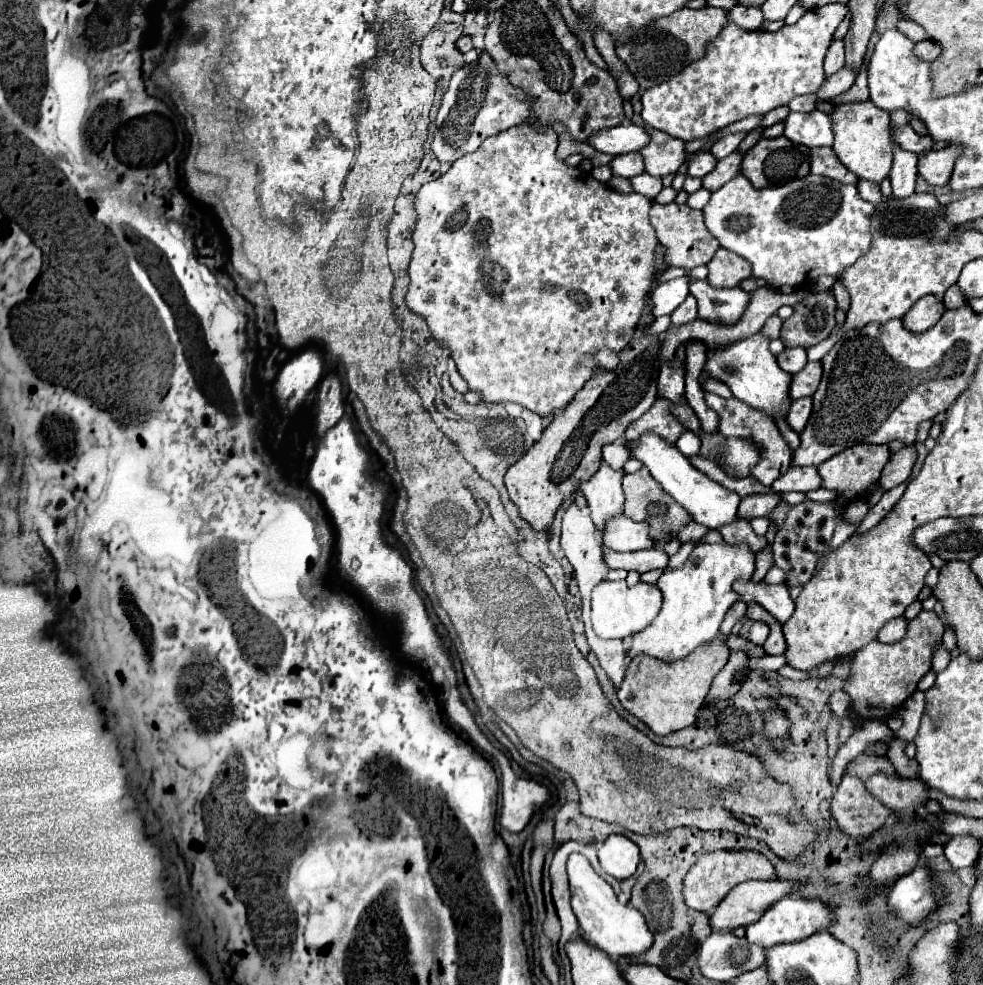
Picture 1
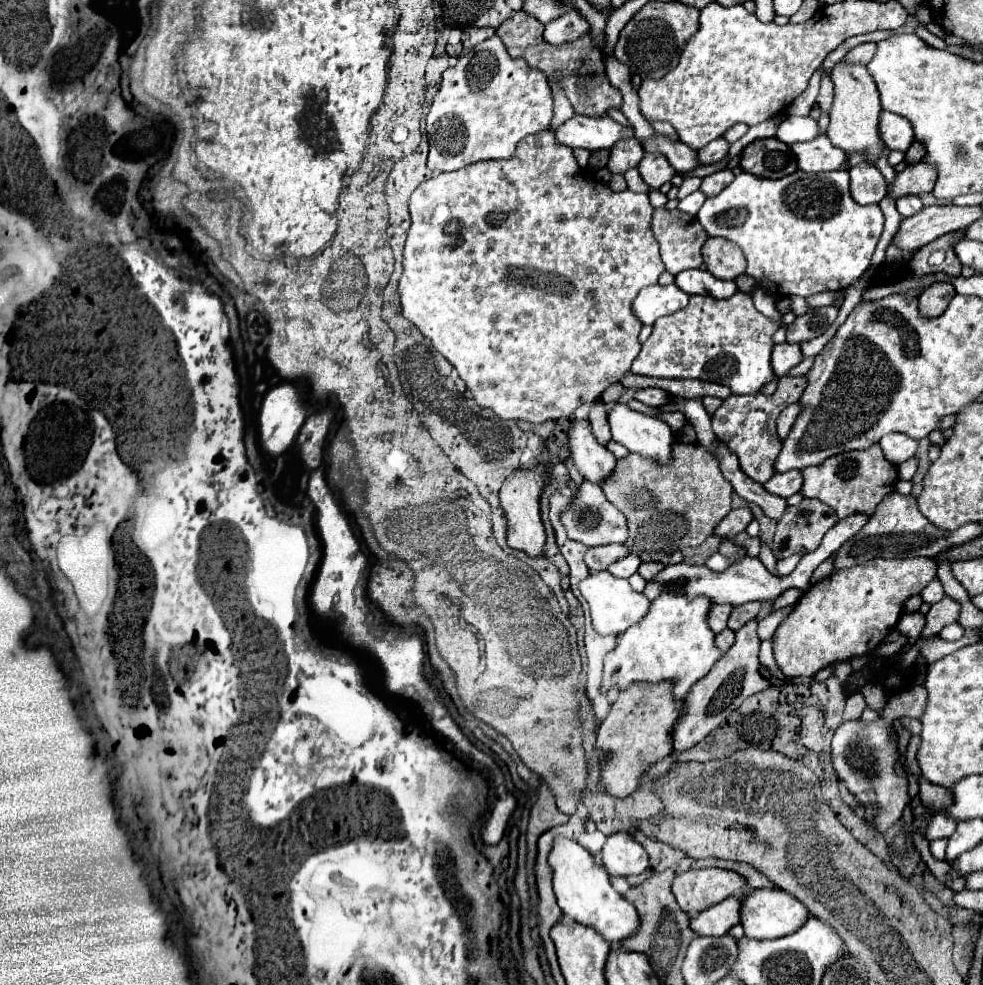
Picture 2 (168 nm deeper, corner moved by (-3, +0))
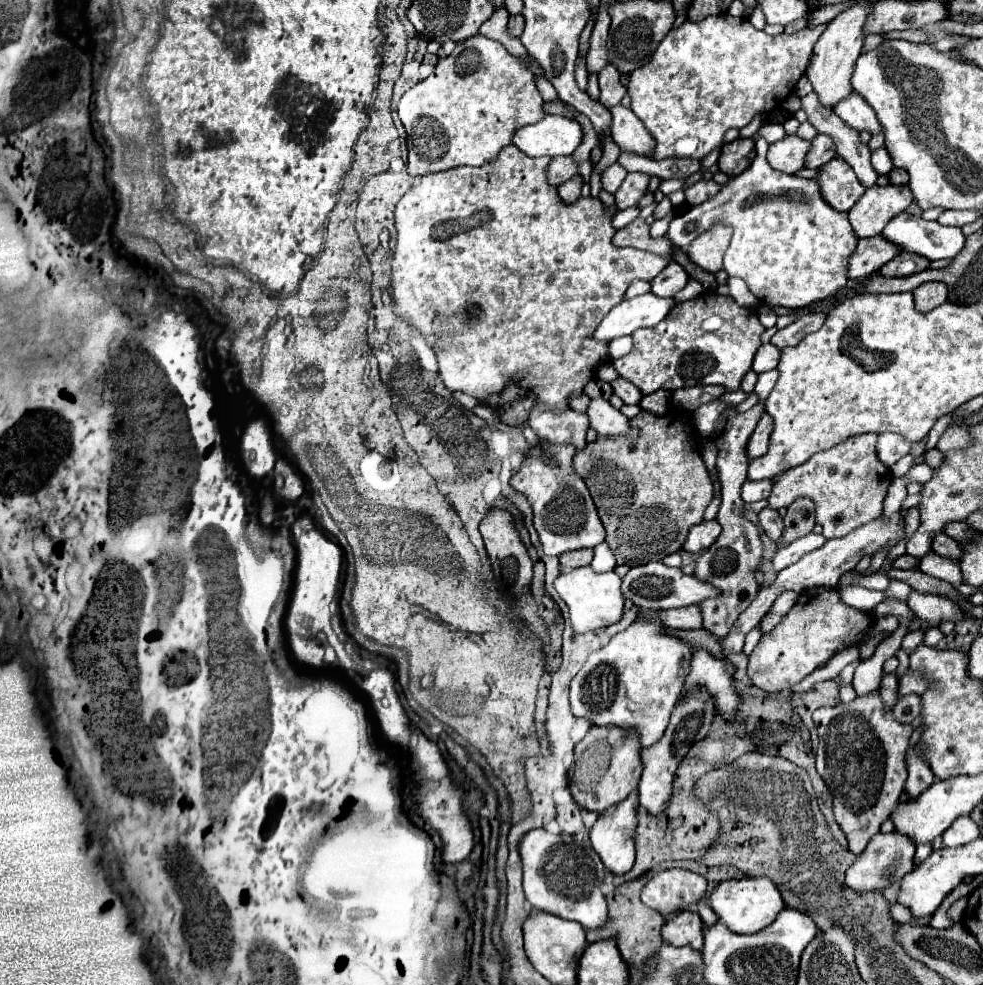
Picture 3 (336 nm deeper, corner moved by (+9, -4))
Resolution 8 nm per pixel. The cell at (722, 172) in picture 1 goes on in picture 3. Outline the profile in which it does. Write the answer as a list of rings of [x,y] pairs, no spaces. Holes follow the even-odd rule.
[[[699,180],[691,188],[685,190],[685,198],[687,198],[687,204],[697,206],[697,204],[703,204],[709,198],[713,198],[719,190],[721,190],[721,186],[713,180]]]

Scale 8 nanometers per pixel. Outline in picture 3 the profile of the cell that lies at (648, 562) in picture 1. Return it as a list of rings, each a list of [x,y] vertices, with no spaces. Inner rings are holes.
[[[583,548],[583,550],[573,550],[567,554],[559,556],[559,564],[563,570],[571,570],[571,568],[581,568],[591,564],[593,560],[593,550],[591,548]]]

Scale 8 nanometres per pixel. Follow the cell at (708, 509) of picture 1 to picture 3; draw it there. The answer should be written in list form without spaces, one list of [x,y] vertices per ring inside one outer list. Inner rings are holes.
[[[591,398],[587,406],[587,416],[589,416],[589,426],[597,430],[597,434],[603,436],[629,436],[637,438],[639,430],[629,428],[629,420],[615,410],[607,400],[603,398]]]

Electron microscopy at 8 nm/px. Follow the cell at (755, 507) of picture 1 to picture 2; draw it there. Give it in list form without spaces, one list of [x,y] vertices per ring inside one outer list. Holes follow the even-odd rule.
[[[749,508],[731,510],[723,518],[723,522],[719,522],[719,526],[715,528],[715,534],[717,536],[735,536],[735,534],[743,532],[751,520],[753,520],[753,512]]]

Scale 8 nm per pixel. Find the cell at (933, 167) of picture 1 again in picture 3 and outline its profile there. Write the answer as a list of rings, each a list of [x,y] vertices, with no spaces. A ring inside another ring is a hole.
[[[873,186],[857,200],[849,212],[849,222],[857,238],[881,234],[885,224],[901,214],[913,200],[909,186]]]

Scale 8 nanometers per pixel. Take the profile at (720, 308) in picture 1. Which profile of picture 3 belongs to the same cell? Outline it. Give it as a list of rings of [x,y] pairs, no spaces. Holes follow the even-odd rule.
[[[671,262],[663,272],[659,272],[649,282],[651,294],[655,294],[659,298],[673,298],[687,284],[687,280],[689,280],[687,272],[677,262]]]

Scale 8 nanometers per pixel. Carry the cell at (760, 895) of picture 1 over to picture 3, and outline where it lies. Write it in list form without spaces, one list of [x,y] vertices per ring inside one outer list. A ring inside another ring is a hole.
[[[677,912],[665,922],[661,936],[671,946],[687,946],[689,944],[693,950],[701,950],[703,922],[697,912]]]

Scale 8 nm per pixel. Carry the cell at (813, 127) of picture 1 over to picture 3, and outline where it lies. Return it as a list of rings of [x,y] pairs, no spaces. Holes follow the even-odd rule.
[[[771,122],[761,124],[761,128],[757,130],[757,134],[763,136],[769,144],[771,144],[771,142],[777,142],[777,140],[781,140],[781,138],[785,138],[783,126],[781,126],[781,124],[771,124]]]

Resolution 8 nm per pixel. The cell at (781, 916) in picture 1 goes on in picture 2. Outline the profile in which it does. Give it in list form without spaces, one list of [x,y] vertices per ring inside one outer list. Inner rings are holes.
[[[779,888],[753,890],[751,894],[747,894],[743,898],[741,906],[743,906],[743,910],[741,910],[741,926],[745,928],[745,936],[755,938],[755,940],[773,940],[773,938],[793,934],[809,918],[809,910],[795,896],[791,896],[789,892],[779,890]]]

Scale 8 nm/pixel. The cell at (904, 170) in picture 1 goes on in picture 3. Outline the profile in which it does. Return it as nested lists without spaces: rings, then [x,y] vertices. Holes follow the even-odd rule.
[[[905,212],[895,216],[883,228],[883,238],[893,242],[899,252],[923,254],[927,260],[953,260],[965,246],[961,228],[927,222]]]

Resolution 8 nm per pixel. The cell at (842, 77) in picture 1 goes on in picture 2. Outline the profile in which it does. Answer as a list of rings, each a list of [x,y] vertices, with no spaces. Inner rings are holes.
[[[871,42],[871,44],[859,44],[859,46],[853,48],[851,52],[847,52],[845,58],[847,58],[847,62],[863,62],[863,66],[865,66],[865,64],[869,64],[869,60],[873,58],[875,48],[877,48],[875,42]]]

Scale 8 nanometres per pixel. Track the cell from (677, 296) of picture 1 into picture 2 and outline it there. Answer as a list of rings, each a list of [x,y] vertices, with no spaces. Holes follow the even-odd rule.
[[[675,284],[671,286],[651,286],[643,288],[633,302],[633,312],[643,324],[653,324],[661,316],[675,314],[685,308],[689,302],[689,294],[679,290]]]

